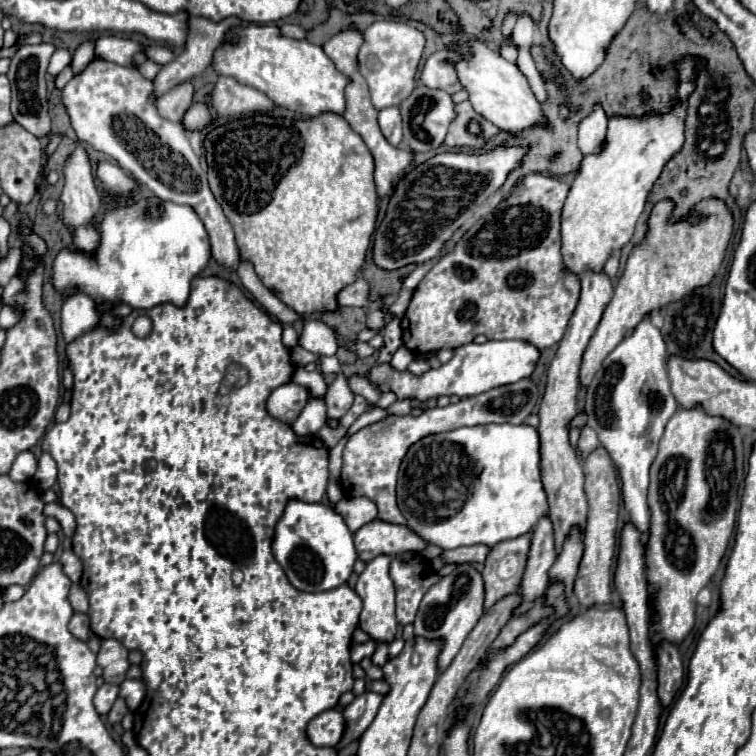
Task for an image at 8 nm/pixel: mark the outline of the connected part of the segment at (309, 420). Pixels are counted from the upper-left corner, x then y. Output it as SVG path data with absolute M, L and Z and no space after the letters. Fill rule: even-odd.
M309 391L309 401L305 405L305 409L299 413L297 421L293 423L293 431L301 437L307 437L307 435L315 435L327 421L327 415L325 415L325 401L321 397L315 397L311 391Z

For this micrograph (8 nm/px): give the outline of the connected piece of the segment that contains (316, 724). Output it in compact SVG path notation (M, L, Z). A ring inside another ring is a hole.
M337 707L317 715L307 727L311 743L319 747L335 747L341 741L341 733L345 733L345 715Z

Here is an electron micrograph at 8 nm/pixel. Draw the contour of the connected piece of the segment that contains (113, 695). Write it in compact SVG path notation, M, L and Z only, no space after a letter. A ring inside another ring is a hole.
M103 683L101 687L99 687L99 691L97 691L97 695L95 695L95 709L101 713L101 715L105 715L109 709L111 709L111 705L115 703L115 699L117 699L117 695L119 695L119 685L113 685L113 683Z

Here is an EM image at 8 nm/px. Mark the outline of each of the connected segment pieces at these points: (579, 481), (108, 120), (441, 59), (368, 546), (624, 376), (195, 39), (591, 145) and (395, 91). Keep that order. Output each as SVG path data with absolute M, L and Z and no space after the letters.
M587 271L581 275L581 297L577 303L577 309L569 321L569 327L559 343L557 355L547 371L547 391L541 401L539 409L539 437L541 437L541 477L549 499L549 519L553 523L555 533L555 551L561 553L563 543L567 541L573 527L585 533L587 525L587 497L583 489L583 467L581 461L575 457L575 451L569 445L569 421L577 413L577 393L579 393L579 365L583 351L595 333L601 313L605 311L605 305L609 303L609 297L613 297L613 285L605 273L593 273Z
M95 57L65 85L63 103L81 143L113 157L159 199L191 205L209 233L213 259L221 267L237 271L239 251L233 227L207 185L207 175L189 145L187 131L157 113L157 97L153 97L151 79L145 79L135 67L129 69Z
M447 47L435 51L423 67L423 73L421 73L423 85L427 85L431 89L443 89L451 95L461 91L463 85L457 81L457 71L453 69L453 63L447 63L451 59L457 59L457 57L461 57L461 53L447 49Z
M375 519L363 525L355 535L355 547L361 561L371 561L377 555L403 555L403 553L421 553L429 543L423 537L417 537L407 525L393 525L381 519Z
M645 317L635 327L633 335L623 339L607 355L607 359L603 361L603 367L597 371L593 383L587 387L587 399L585 399L585 411L589 415L587 425L597 431L601 445L607 449L615 467L619 469L619 475L623 481L623 501L625 501L625 509L629 513L629 523L639 529L643 545L647 545L647 541L649 541L649 505L647 505L649 467L657 457L657 445L663 435L663 429L665 429L669 417L677 409L677 401L675 401L671 387L669 387L665 361L667 361L667 349L665 349L665 341L661 337L661 331L651 323L649 317Z
M189 17L189 37L185 41L185 51L181 51L175 61L163 65L163 69L155 77L157 97L167 93L171 87L175 87L175 85L179 85L183 81L189 81L191 77L201 75L211 65L213 53L217 51L217 45L221 45L221 37L225 37L225 29L229 29L229 25L239 25L239 23L233 17L227 17L227 19L219 21L219 23L213 23L213 21L205 19L205 17Z
M595 107L595 111L579 125L579 149L585 155L597 153L597 149L605 145L605 129L607 129L607 117L599 107Z
M375 21L363 35L365 39L359 49L359 67L369 85L373 107L385 109L401 105L401 101L405 101L405 97L409 97L415 89L415 73L425 49L423 33L399 21Z

